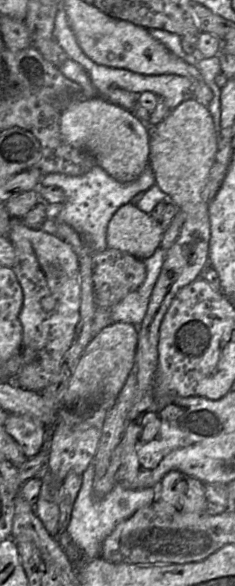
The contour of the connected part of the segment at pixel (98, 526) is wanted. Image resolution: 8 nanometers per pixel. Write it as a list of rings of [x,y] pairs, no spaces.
[[[91,463],[82,474],[82,484],[75,500],[72,516],[67,527],[67,532],[74,543],[83,550],[85,556],[89,559],[101,557],[101,548],[105,539],[111,534],[115,527],[122,521],[130,518],[137,510],[151,504],[157,498],[157,487],[144,489],[127,489],[120,484],[114,488],[102,499],[97,499],[93,492],[94,466]]]

